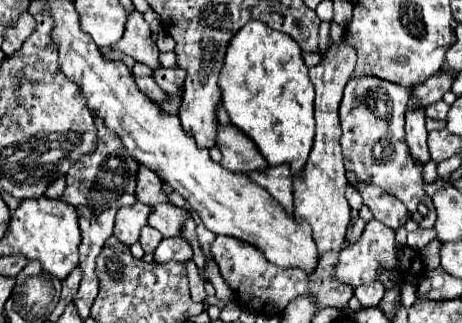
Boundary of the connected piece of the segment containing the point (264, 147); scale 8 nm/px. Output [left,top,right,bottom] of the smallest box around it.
[220,21,314,173]

